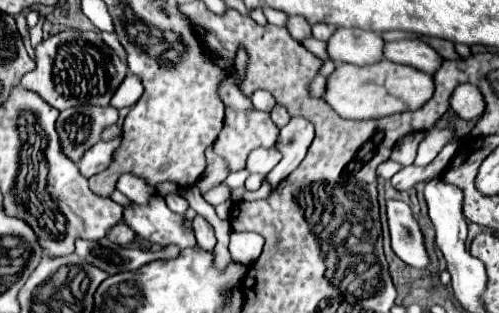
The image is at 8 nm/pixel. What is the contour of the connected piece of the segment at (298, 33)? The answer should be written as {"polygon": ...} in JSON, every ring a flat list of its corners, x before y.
{"polygon":[[293,16,293,18,289,18,287,30,289,30,289,34,291,34,295,40,299,40,299,42,311,36,311,34,309,34,309,24,307,24,307,20,301,18,301,16]]}

